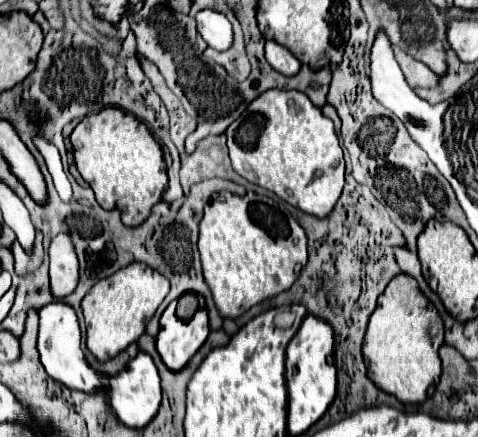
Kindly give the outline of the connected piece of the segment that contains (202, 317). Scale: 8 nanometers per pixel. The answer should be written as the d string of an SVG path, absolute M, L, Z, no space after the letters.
M169 307L167 313L161 317L157 351L169 369L181 371L189 363L189 359L197 353L197 349L205 343L209 335L209 317L207 317L207 309L199 309L193 315L193 319L179 321L177 315L171 313L171 309L173 307Z

